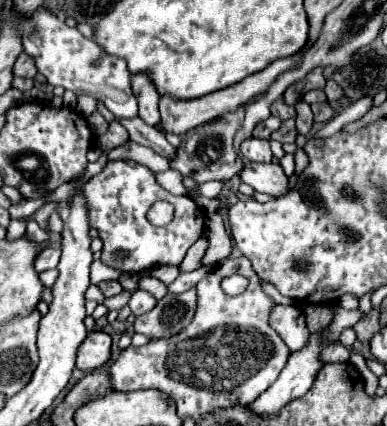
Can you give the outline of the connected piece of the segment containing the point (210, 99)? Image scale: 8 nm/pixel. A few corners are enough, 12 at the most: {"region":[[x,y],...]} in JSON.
{"region":[[302,52],[280,58],[260,74],[204,98],[160,98],[160,128],[188,130],[236,110],[264,92]]}

